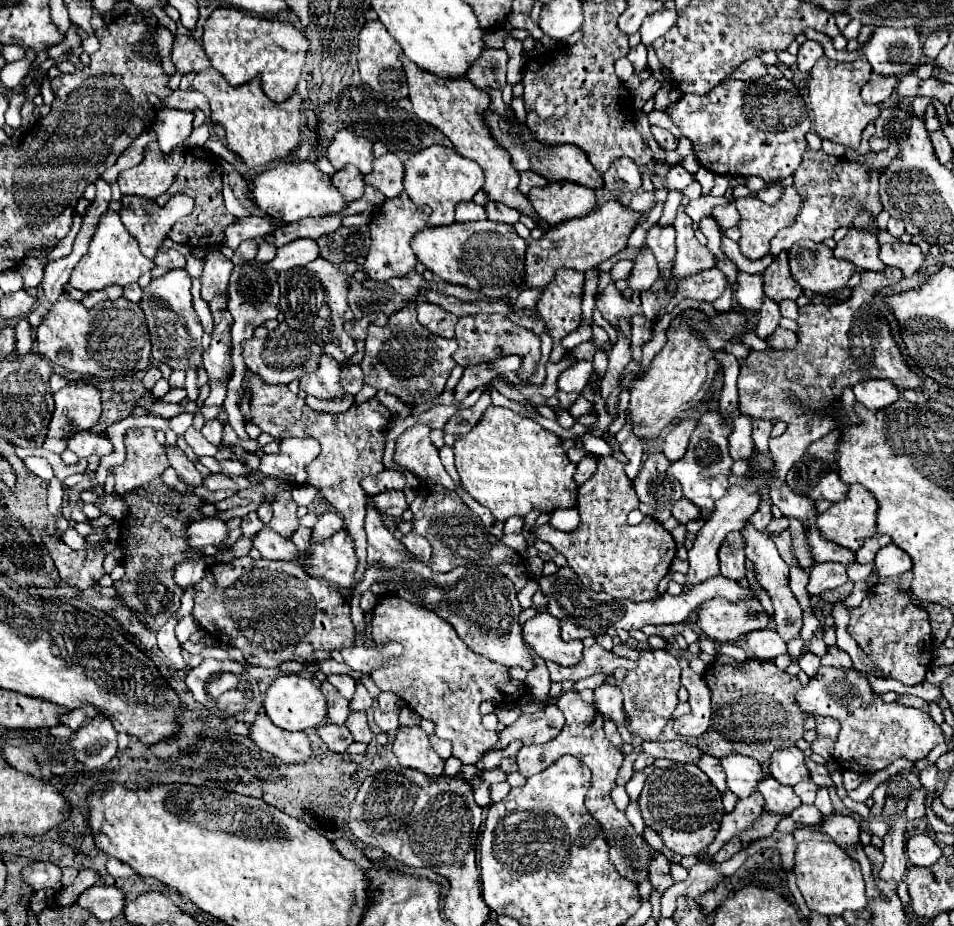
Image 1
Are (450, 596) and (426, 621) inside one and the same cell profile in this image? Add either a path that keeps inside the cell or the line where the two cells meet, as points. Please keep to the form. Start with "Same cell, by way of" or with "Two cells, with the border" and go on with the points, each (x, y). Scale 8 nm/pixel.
Two cells, with the border (408, 601), (419, 605), (419, 607), (427, 608), (430, 612), (435, 612), (441, 619), (449, 622), (456, 631)

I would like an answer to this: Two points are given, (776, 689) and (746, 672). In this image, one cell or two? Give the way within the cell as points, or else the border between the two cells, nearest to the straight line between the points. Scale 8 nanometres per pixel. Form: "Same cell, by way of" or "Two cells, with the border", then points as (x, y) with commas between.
Same cell, by way of (762, 681)

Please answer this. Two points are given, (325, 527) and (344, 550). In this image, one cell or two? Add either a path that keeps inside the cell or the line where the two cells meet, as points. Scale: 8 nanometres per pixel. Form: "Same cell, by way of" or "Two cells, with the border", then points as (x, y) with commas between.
Two cells, with the border (311, 543), (319, 545), (324, 544), (324, 542), (332, 538), (334, 534), (337, 534), (338, 532), (340, 532), (340, 530), (344, 529)

